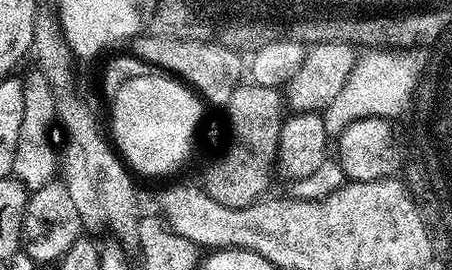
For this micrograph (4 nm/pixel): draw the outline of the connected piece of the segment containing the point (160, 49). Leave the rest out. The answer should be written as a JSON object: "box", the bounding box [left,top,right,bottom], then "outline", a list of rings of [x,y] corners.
{"box":[130,33,246,107],"outline":[[[148,33],[137,36],[131,42],[130,52],[133,57],[150,63],[153,70],[175,75],[197,94],[202,95],[207,104],[209,101],[210,104],[220,107],[227,106],[228,100],[242,83],[243,77],[240,76],[246,73],[245,58],[239,52],[227,49],[217,42],[196,42],[194,38],[158,38]]]}

